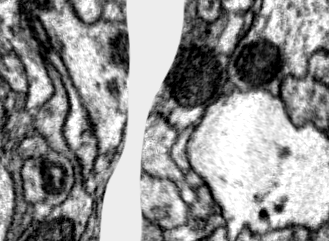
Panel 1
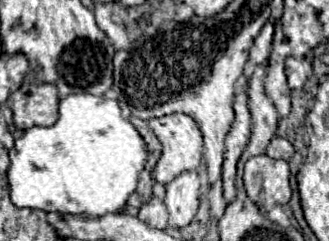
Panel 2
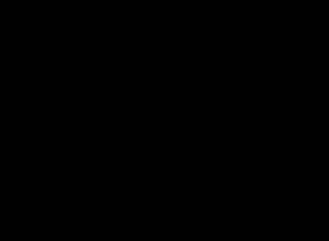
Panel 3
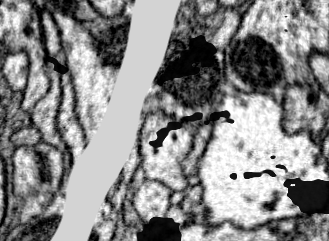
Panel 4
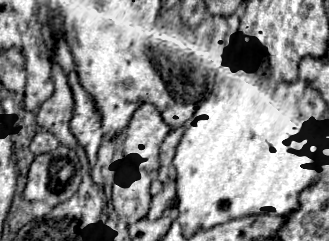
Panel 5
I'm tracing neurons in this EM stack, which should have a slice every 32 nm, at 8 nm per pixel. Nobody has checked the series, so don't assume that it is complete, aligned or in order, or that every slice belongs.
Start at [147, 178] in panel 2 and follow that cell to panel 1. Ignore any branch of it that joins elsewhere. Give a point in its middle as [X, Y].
[207, 204]

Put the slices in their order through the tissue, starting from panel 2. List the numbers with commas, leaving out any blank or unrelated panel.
2, 4, 1, 5

